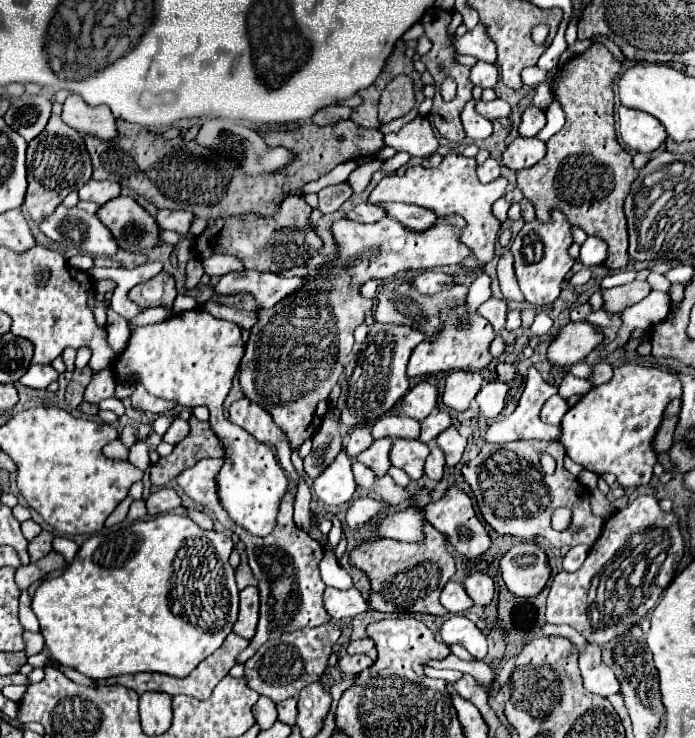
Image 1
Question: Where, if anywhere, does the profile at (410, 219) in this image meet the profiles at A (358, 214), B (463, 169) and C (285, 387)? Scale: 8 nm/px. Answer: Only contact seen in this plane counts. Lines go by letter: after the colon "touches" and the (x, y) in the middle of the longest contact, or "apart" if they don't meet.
A: touches (384, 210)
B: touches (412, 204)
C: touches (408, 228)

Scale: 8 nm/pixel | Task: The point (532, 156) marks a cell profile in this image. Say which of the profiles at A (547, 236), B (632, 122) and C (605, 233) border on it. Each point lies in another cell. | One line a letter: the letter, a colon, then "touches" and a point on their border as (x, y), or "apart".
A: apart
B: apart
C: touches (538, 162)

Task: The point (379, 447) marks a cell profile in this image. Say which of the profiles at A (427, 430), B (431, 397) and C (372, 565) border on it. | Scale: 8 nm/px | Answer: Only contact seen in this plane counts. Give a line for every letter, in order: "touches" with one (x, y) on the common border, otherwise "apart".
A: apart
B: apart
C: apart

